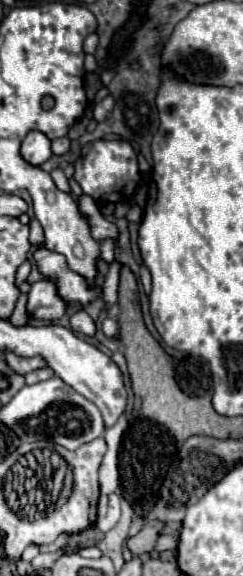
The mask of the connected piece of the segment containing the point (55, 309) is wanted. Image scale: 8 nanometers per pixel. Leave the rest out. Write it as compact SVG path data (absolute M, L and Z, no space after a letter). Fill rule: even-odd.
M40 280L32 284L28 292L28 304L26 304L28 318L32 320L58 320L66 312L66 304L58 294L54 294L54 284Z

